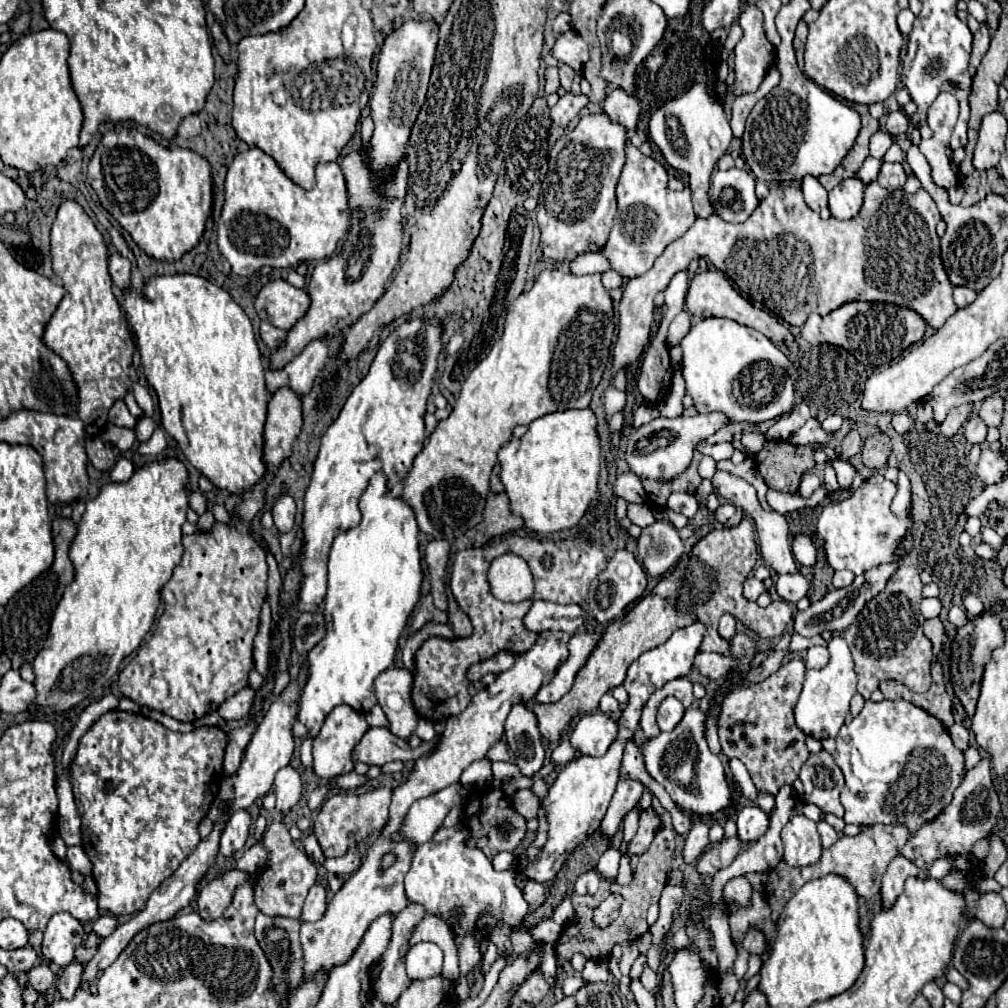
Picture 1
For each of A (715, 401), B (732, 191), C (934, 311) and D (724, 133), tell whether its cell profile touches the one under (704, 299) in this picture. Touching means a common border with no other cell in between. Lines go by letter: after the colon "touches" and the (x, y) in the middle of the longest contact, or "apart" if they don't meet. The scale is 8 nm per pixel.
A: touches (739, 323)
B: apart
C: touches (771, 312)
D: apart

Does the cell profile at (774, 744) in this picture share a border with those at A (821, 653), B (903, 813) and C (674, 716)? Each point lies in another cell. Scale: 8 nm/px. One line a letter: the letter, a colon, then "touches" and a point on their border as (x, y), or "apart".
A: touches (804, 661)
B: apart
C: apart

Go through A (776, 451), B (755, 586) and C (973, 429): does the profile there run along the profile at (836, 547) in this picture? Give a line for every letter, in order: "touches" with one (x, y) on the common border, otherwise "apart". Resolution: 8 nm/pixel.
A: apart
B: apart
C: apart

